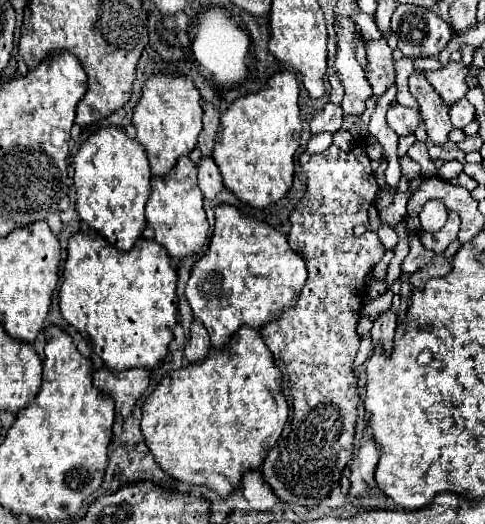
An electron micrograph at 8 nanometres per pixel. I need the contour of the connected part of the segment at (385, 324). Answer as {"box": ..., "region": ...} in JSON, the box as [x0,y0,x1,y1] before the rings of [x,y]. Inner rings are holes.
{"box":[371,311,397,353],"region":[[[385,311],[385,313],[373,323],[373,329],[371,329],[371,341],[373,341],[373,345],[375,345],[375,347],[383,347],[385,353],[391,351],[395,327],[397,327],[395,315],[393,315],[391,311]]]}

